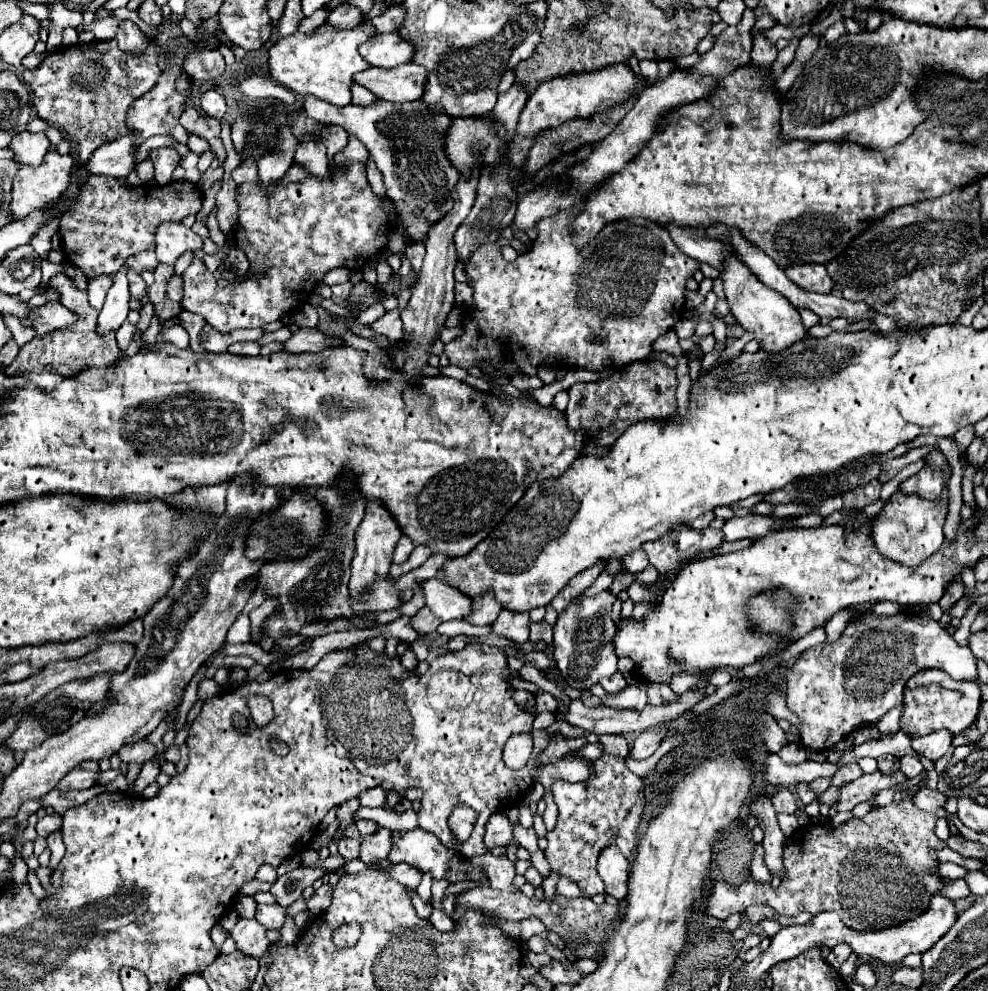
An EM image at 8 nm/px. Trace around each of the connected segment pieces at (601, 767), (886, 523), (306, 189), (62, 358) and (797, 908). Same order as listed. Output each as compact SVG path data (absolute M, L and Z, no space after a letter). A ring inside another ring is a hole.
M602 755L594 763L594 775L580 783L554 781L552 785L554 801L560 809L558 823L554 831L548 833L548 863L550 871L558 877L568 877L576 881L584 897L594 897L602 893L602 879L596 871L596 859L600 849L606 845L616 845L624 851L624 857L632 859L636 849L636 829L640 825L640 815L644 809L644 781L626 767L626 759L618 755Z
M948 485L944 487L942 495L936 501L928 501L918 495L908 495L902 491L892 495L884 503L884 509L872 521L870 537L872 537L878 553L896 563L908 565L910 569L920 567L922 561L926 561L930 555L934 555L944 543L942 527L944 527L944 521L948 515L948 499L950 499ZM898 495L900 495L900 499L898 499Z
M292 163L290 169L288 169L288 173L286 173L282 179L274 181L272 185L264 185L262 181L238 185L238 187L236 187L236 201L238 201L240 211L238 211L238 229L236 229L236 235L242 235L242 237L236 237L236 245L238 245L238 249L242 249L242 251L246 253L246 257L248 257L248 261L250 261L250 269L252 269L252 273L256 273L256 277L246 279L246 281L240 281L240 283L234 283L234 285L220 287L218 281L214 279L214 275L212 275L212 273L208 271L208 267L204 265L204 261L202 261L200 257L194 257L194 261L190 263L190 267L182 273L182 279L184 279L184 299L182 299L182 307L184 307L186 311L190 311L190 313L202 315L202 317L206 319L206 323L210 323L210 325L212 325L216 331L220 331L220 333L230 333L230 331L242 329L242 327L264 327L264 325L268 325L268 323L272 323L272 321L282 319L284 315L290 314L292 310L306 303L308 295L310 296L313 293L312 291L322 283L324 275L326 275L328 271L332 271L332 269L336 269L336 267L344 267L344 269L350 269L350 271L352 271L352 269L356 269L356 271L362 269L362 267L368 263L368 259L370 259L372 255L376 255L376 251L378 251L378 255L380 255L380 253L388 247L390 235L402 235L402 237L410 237L410 241L414 241L412 235L406 231L402 219L400 219L400 217L392 217L392 215L388 215L388 213L384 211L384 203L386 203L386 201L392 203L392 201L386 199L386 197L380 197L380 195L376 195L376 193L372 191L372 187L370 187L370 183L368 183L368 179L366 179L366 165L364 165L364 163L346 163L346 165L344 165L344 171L340 171L340 169L342 169L340 165L336 165L336 167L330 169L330 171L332 171L330 181L318 181L318 179L316 179L310 171L306 171L302 165Z
M56 273L50 279L50 285L58 291L60 295L60 303L64 307L68 307L70 311L76 311L78 321L70 327L64 329L54 329L42 337L34 337L28 345L24 345L16 357L16 361L6 369L6 373L24 373L24 371L32 371L32 373L44 373L46 369L50 369L52 373L60 375L60 365L62 365L62 373L70 375L70 373L78 373L78 369L86 369L86 365L108 365L112 361L118 359L118 343L116 343L116 335L114 331L100 335L96 331L98 327L98 311L90 307L88 303L88 291L80 291L76 289L74 281L66 275L66 273Z
M904 795L900 801L890 803L886 807L874 807L860 819L850 819L836 829L826 829L824 825L814 827L800 827L784 849L784 865L786 877L782 879L778 889L770 889L764 885L754 883L752 879L742 883L740 887L732 887L726 881L716 881L712 895L708 897L706 913L716 919L726 919L732 913L740 913L754 903L768 903L780 915L798 915L800 911L808 911L818 915L822 911L836 911L842 923L856 931L870 931L870 929L884 929L908 921L916 917L930 905L930 897L942 889L942 879L936 873L938 857L936 851L944 847L934 835L936 819L940 819L946 811L940 809L936 813L928 813L916 807L914 795Z

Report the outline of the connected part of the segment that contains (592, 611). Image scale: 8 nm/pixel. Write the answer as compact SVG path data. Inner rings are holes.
M610 591L598 597L576 597L560 615L554 627L554 657L568 685L576 689L590 689L602 677L610 677L618 671L618 655L614 653L614 621L610 617L612 603L616 601Z

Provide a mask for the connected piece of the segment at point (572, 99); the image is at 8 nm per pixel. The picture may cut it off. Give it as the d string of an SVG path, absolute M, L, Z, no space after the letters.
M622 63L606 67L602 71L578 75L578 77L562 77L562 79L544 81L534 91L534 95L530 95L530 99L526 101L526 107L520 115L518 129L516 129L516 135L510 145L510 167L516 169L516 167L524 165L528 149L534 139L534 133L538 133L546 127L558 127L562 121L568 121L574 117L590 117L596 111L610 109L616 103L626 101L632 93L638 95L642 89L644 87L640 87L640 79L636 75L632 75L628 65L622 65Z

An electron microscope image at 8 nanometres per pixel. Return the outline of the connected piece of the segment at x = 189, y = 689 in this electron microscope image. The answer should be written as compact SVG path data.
M203 666L203 668L200 668L198 673L194 675L194 677L191 679L190 683L184 690L182 701L177 708L179 716L178 721L176 722L176 727L174 727L175 733L178 733L178 731L182 729L186 721L188 712L197 701L198 684L204 679L204 673L207 671L207 668L207 666Z

